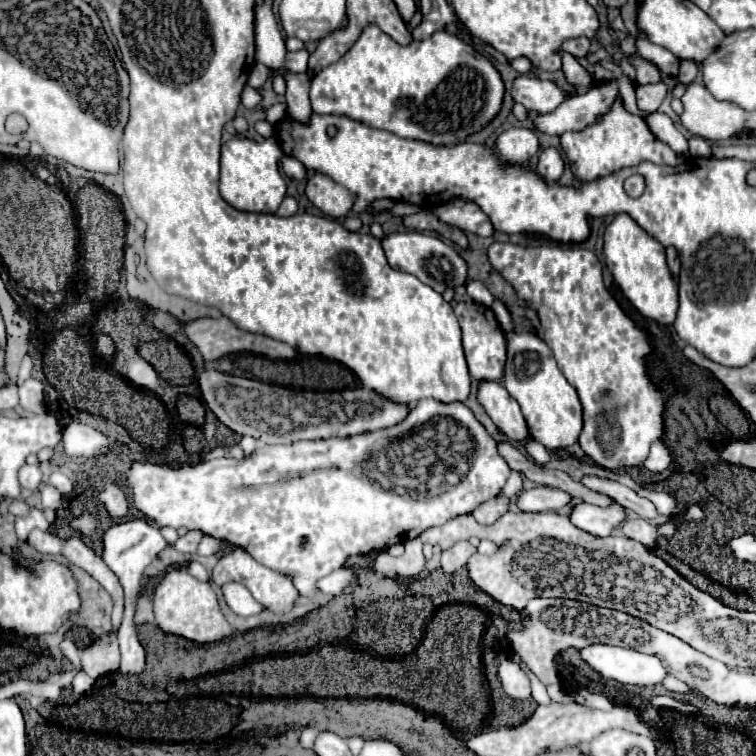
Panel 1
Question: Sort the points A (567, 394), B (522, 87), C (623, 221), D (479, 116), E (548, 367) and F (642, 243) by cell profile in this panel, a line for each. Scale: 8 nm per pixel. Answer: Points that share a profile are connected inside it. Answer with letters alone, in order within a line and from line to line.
A E
B
C F
D

